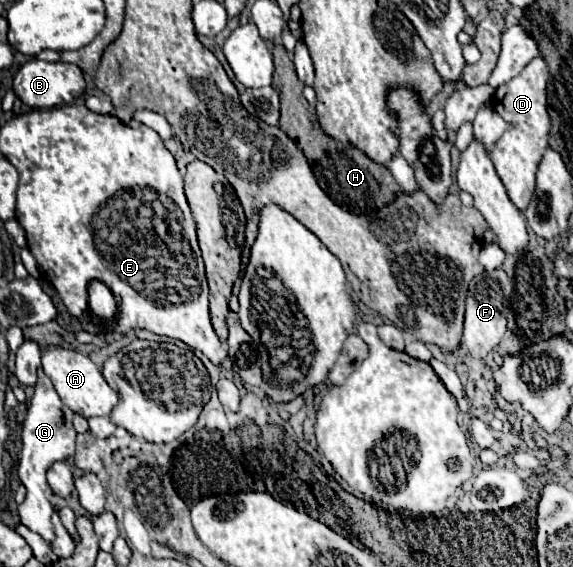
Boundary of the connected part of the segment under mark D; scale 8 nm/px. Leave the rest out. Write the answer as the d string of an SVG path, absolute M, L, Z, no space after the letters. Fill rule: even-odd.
M535 57L515 79L511 79L495 91L495 101L499 105L495 109L505 119L507 131L495 143L491 159L509 193L509 199L519 211L523 211L529 205L529 199L535 191L537 165L547 149L547 137L551 127L547 115L547 77L547 64L541 57Z

